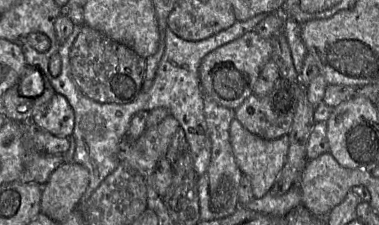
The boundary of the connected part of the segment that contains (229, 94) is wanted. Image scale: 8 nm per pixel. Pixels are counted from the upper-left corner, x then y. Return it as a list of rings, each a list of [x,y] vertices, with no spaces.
[[[255,30],[208,53],[199,66],[199,81],[204,94],[228,109],[236,110],[252,93],[262,67],[271,60],[272,44]]]

